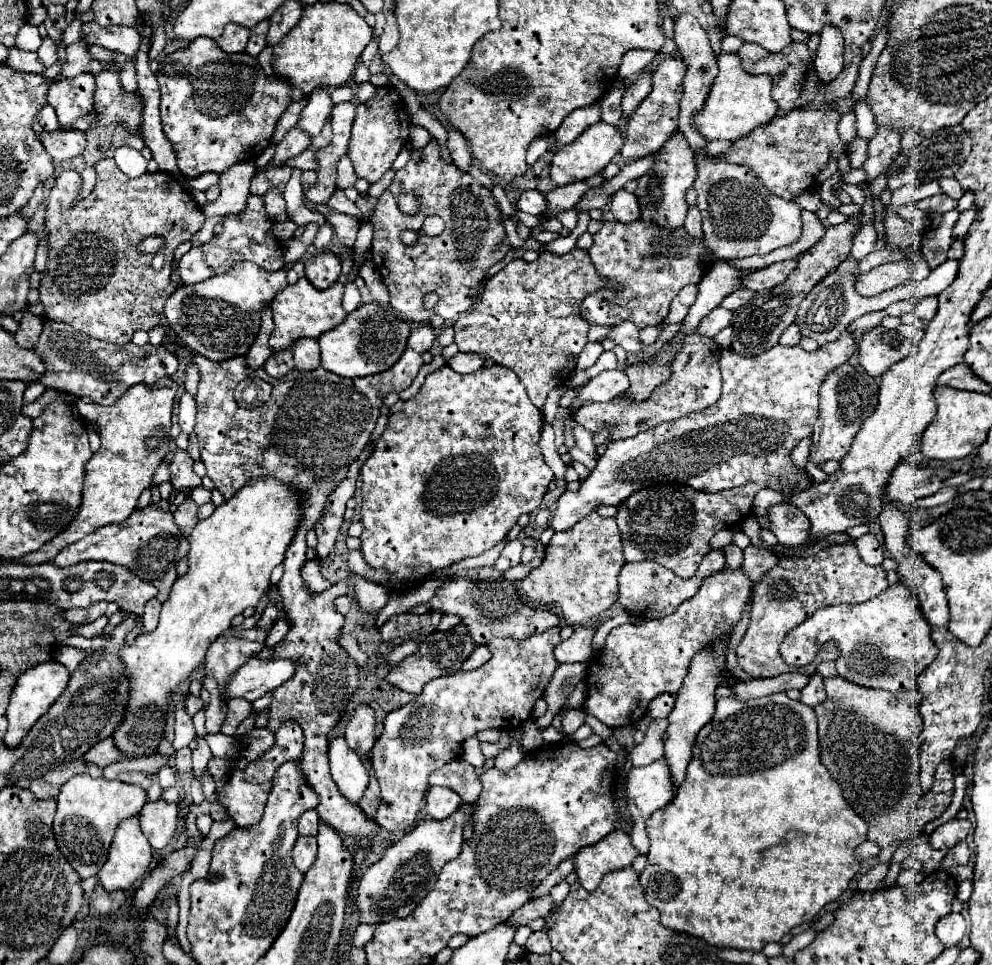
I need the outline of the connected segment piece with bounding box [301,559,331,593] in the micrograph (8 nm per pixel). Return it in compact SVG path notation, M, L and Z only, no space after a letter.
M317 559L305 561L305 567L301 569L301 575L303 575L303 579L305 579L305 587L309 587L311 593L321 593L321 591L325 591L325 589L331 587L331 583L321 577Z

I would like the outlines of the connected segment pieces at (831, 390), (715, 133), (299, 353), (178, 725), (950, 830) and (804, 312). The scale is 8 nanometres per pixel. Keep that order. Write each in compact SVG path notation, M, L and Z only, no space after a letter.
M843 363L833 373L827 375L825 383L819 389L821 401L819 401L819 419L813 429L813 443L811 443L811 459L815 465L823 465L825 461L837 459L841 461L851 447L853 435L861 429L861 423L875 411L877 405L877 393L879 393L879 381L871 375L867 375L859 365Z
M721 53L717 57L717 79L713 81L713 87L703 103L701 111L693 113L693 129L701 133L707 141L715 139L727 139L737 141L739 137L745 137L755 127L767 123L773 119L779 111L777 103L771 97L771 77L769 75L749 75L741 69L741 59L735 53Z
M297 339L297 343L291 347L295 355L295 367L301 371L311 371L321 365L319 361L319 347L315 339Z
M175 697L175 749L181 749L185 745L191 743L191 735L195 735L195 727L191 717L187 715L185 707L183 707L183 697Z
M951 819L947 823L943 823L941 827L937 827L929 841L935 849L941 849L941 851L949 851L953 845L957 845L959 841L963 841L967 837L971 829L971 821L961 821L961 819Z
M851 255L839 263L837 269L833 269L825 279L821 279L811 291L809 295L803 299L799 311L797 311L797 325L801 329L803 337L811 337L815 339L819 345L825 345L829 341L837 341L841 337L841 333L847 329L847 325L851 321L855 321L857 317L871 313L871 311L879 311L885 309L889 303L893 301L901 301L901 299L909 299L913 297L915 290L915 281L907 281L905 284L895 287L893 291L885 291L873 297L861 297L855 291L855 269L857 269L857 259L853 259Z

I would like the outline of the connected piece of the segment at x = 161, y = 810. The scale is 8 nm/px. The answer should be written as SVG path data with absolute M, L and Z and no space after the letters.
M163 799L145 803L141 809L141 831L153 849L163 849L177 829L177 805Z

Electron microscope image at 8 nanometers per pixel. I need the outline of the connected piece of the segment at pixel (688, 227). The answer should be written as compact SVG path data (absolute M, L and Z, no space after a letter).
M691 207L689 213L687 213L687 219L685 219L685 231L689 233L689 237L693 239L703 239L703 233L701 233L701 213L697 207Z

